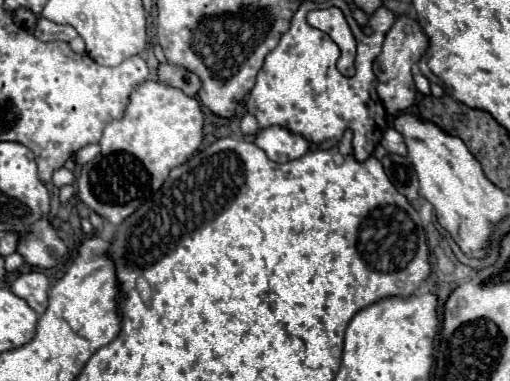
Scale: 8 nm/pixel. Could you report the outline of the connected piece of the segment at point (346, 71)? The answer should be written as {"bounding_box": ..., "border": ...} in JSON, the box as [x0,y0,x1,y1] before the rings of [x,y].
{"bounding_box":[336,51,354,75],"border":[[[344,51],[342,53],[342,57],[338,59],[338,63],[336,63],[336,67],[338,67],[338,71],[342,73],[342,75],[354,75],[354,51]]]}

